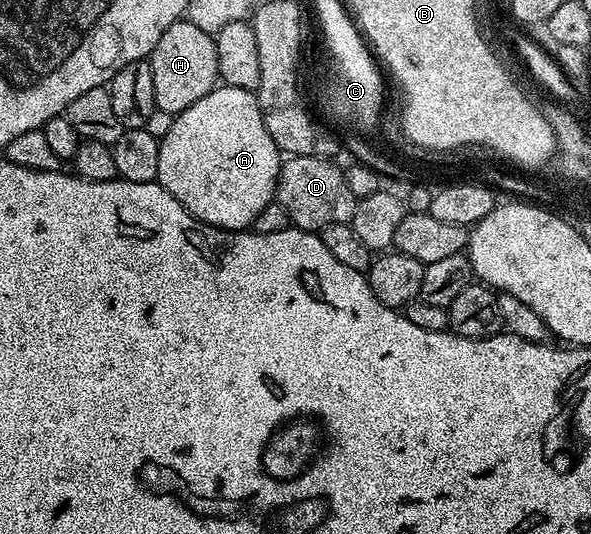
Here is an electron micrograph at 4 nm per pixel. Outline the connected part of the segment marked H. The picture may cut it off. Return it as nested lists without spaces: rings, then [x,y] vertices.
[[[177,20],[162,32],[158,44],[150,55],[154,72],[154,100],[157,110],[181,114],[190,104],[198,104],[202,96],[216,89],[220,73],[218,72],[218,52],[213,35],[202,32],[187,20]]]

